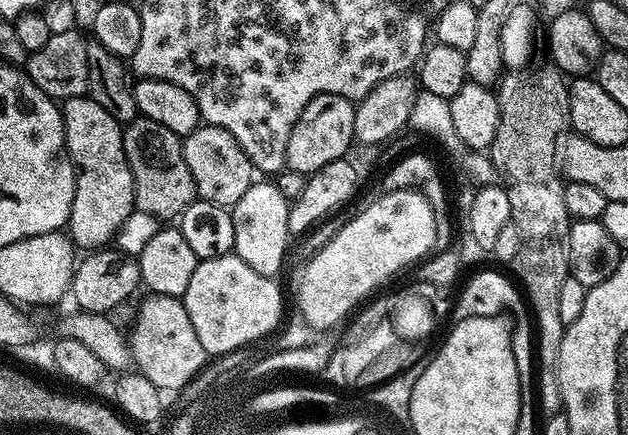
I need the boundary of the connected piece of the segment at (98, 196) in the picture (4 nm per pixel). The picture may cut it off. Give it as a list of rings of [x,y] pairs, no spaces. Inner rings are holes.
[[[89,94],[63,100],[62,110],[64,113],[64,144],[72,167],[76,171],[74,205],[70,209],[66,231],[73,244],[77,246],[100,247],[105,244],[104,241],[111,242],[115,238],[117,231],[126,221],[126,217],[130,217],[130,213],[136,206],[134,177],[126,161],[122,124],[114,117],[110,117],[110,113],[106,113],[106,109],[102,109],[102,105],[98,105],[98,101],[94,101]]]

